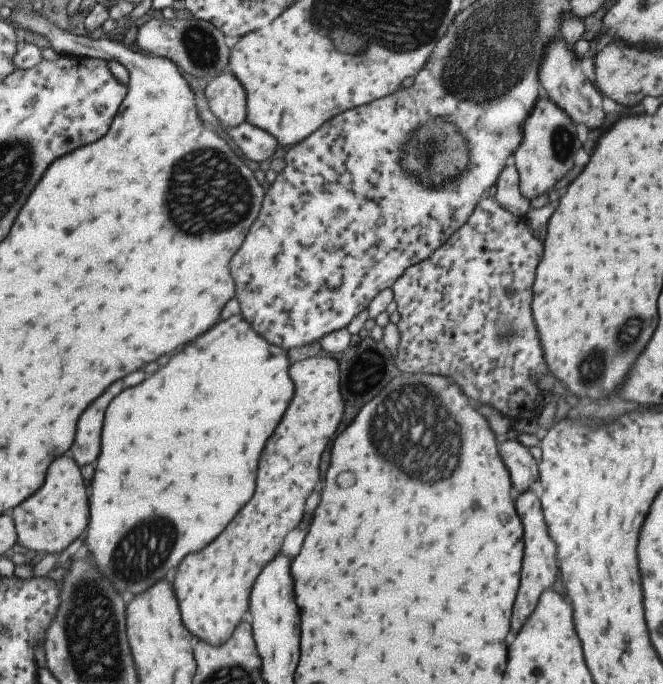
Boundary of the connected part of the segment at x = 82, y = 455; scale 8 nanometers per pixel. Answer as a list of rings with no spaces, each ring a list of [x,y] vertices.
[[[137,370],[129,376],[113,382],[97,400],[93,400],[93,404],[89,404],[89,408],[85,408],[85,412],[81,412],[81,416],[77,420],[77,428],[75,428],[75,438],[71,444],[71,458],[75,460],[77,466],[91,464],[99,454],[101,420],[103,420],[103,410],[109,404],[109,400],[113,396],[117,396],[123,388],[131,388],[131,386],[139,384],[143,378],[145,378],[145,372]]]

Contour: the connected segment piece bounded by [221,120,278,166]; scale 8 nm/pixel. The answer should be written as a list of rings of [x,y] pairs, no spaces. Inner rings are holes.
[[[246,120],[233,128],[223,128],[223,131],[239,148],[239,152],[253,162],[263,166],[277,155],[277,142],[269,132],[251,126]]]

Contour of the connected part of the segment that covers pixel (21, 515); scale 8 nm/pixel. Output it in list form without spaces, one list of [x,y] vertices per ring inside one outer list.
[[[55,458],[45,472],[41,488],[29,496],[23,504],[11,510],[15,527],[16,542],[31,552],[43,552],[52,559],[79,534],[87,522],[87,490],[83,486],[77,466],[71,466],[71,458]]]

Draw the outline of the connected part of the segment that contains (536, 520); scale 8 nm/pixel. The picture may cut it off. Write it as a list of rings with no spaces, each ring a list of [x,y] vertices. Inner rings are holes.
[[[537,483],[534,487],[527,488],[523,494],[517,494],[515,500],[515,512],[517,518],[521,520],[523,526],[523,566],[521,566],[521,584],[515,596],[515,604],[511,610],[511,634],[517,634],[517,630],[521,628],[521,624],[525,622],[529,614],[533,612],[539,594],[553,584],[555,576],[557,576],[557,564],[555,564],[555,546],[549,540],[547,532],[545,532],[545,524],[543,524],[543,516],[539,510],[539,493]]]

